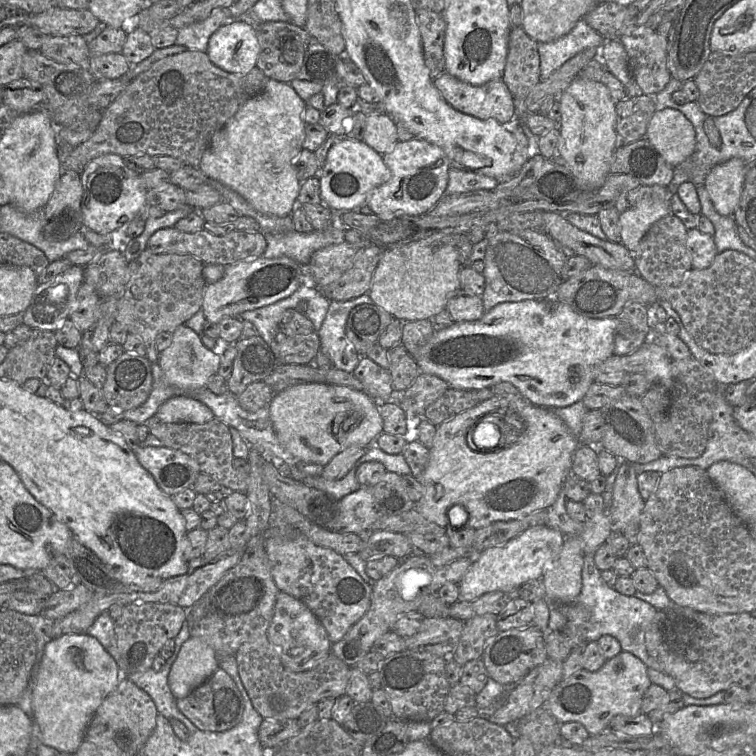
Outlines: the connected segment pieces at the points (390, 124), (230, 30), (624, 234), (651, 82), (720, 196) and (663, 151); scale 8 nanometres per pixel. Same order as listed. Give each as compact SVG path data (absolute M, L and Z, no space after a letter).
M388 114L366 116L363 141L381 155L388 153L396 142L396 121Z
M244 21L223 24L209 38L207 55L210 61L229 73L248 73L255 66L260 51L256 28Z
M641 200L619 215L620 243L629 251L634 252L651 226L669 214L672 214L669 201Z
M648 25L635 28L619 38L628 57L631 75L644 95L654 96L672 76L667 68L667 38Z
M732 158L708 172L703 186L709 193L716 211L723 216L733 216L743 189L747 162Z
M665 108L654 112L646 137L673 168L695 151L695 129L679 110Z

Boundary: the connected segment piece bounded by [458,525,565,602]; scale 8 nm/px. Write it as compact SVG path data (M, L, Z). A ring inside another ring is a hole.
M546 525L534 526L520 533L506 544L477 553L471 567L459 583L458 601L474 601L484 594L520 588L530 580L541 579L547 567L559 554L565 536Z

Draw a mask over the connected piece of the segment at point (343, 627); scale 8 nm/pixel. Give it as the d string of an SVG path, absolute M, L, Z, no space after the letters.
M303 534L294 540L277 536L265 538L264 548L278 589L300 600L312 611L332 644L341 640L369 609L372 585L365 582L342 555L315 545Z

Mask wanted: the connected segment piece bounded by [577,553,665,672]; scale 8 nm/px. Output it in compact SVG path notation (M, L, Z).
M593 553L584 558L582 589L577 602L586 605L592 613L590 628L586 632L586 642L598 641L604 635L614 636L620 642L622 651L633 654L648 668L663 672L662 665L657 659L663 641L665 613L635 596L626 596L610 588L601 577L601 570L596 566Z

